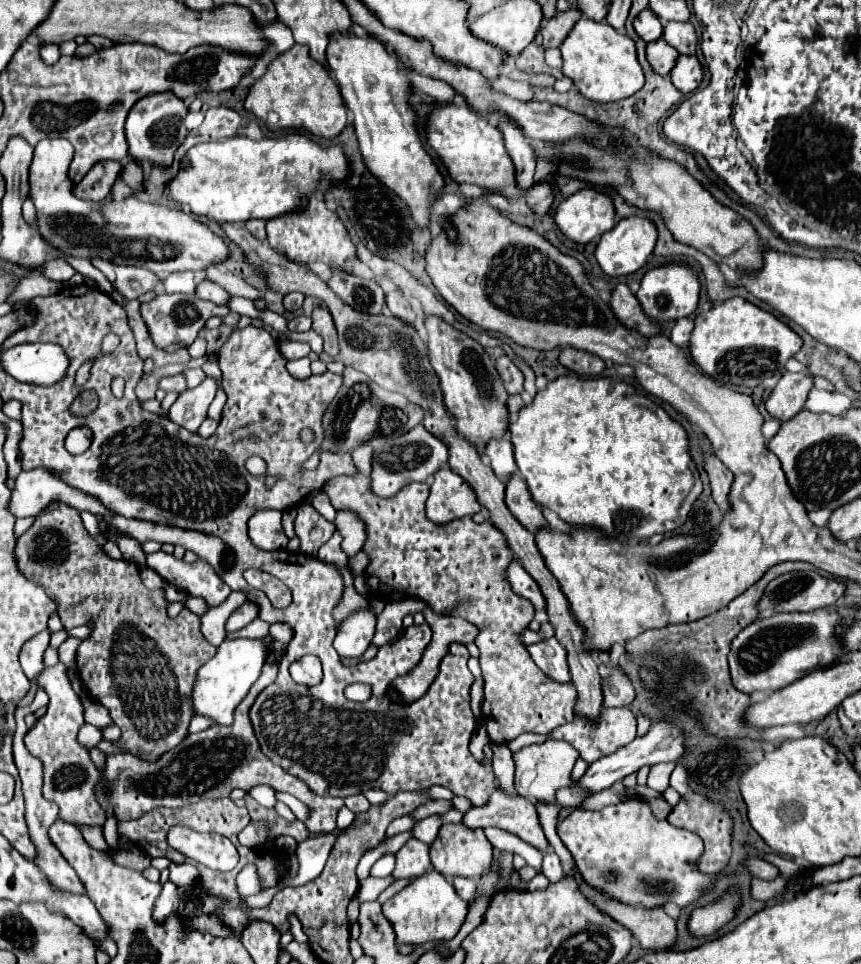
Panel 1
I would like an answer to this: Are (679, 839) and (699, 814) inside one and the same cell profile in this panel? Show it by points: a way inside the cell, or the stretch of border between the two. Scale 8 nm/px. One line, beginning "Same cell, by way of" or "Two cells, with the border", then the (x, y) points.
Two cells, with the border (668, 819), (673, 826), (690, 830), (701, 837), (704, 850), (697, 862), (697, 868), (703, 874), (715, 876)

